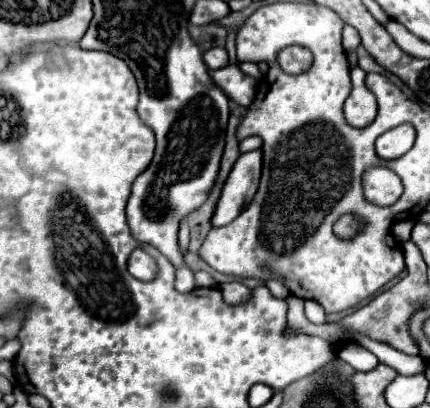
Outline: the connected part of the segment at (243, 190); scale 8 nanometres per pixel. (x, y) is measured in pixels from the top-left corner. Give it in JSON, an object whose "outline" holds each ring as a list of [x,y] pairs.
{"outline":[[[262,149],[242,153],[236,161],[216,205],[212,225],[224,227],[238,217],[238,213],[254,199],[262,173]]]}

